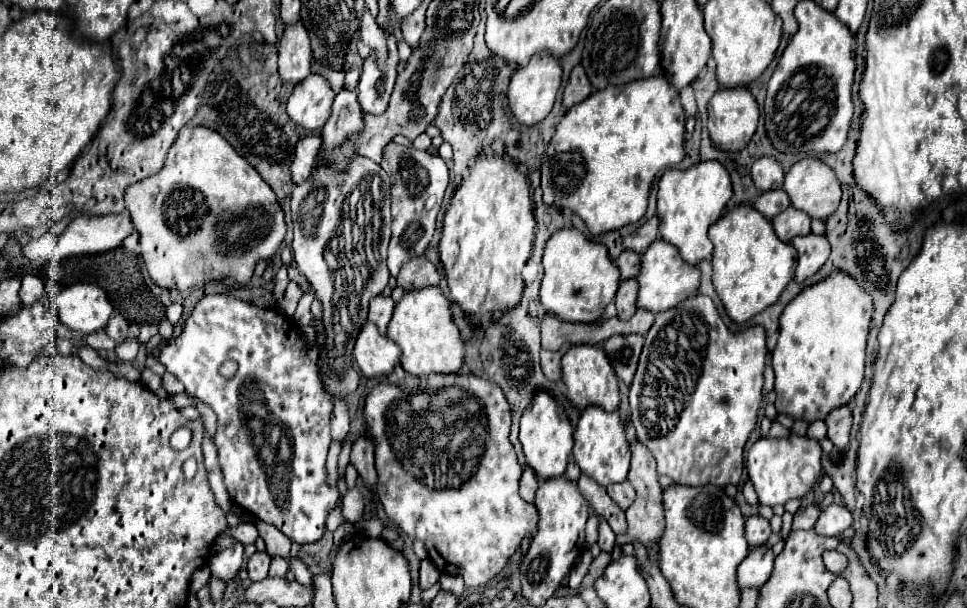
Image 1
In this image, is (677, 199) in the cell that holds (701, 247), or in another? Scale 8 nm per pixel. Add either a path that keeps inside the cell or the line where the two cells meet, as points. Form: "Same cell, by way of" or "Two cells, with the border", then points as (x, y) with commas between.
Same cell, by way of (697, 229)

